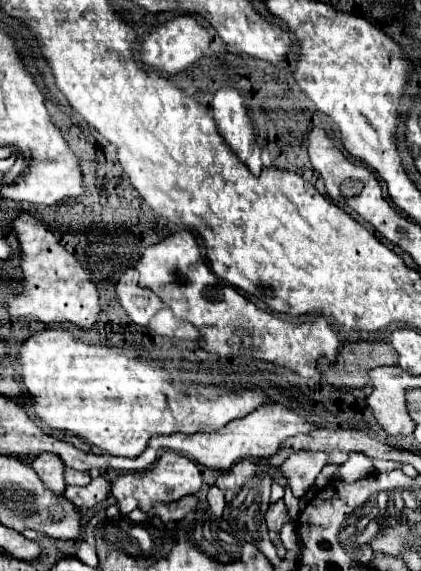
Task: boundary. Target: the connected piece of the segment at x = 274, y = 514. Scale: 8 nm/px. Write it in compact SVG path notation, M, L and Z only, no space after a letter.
M278 501L278 503L270 505L270 509L268 509L268 513L266 513L266 525L268 525L268 529L270 529L270 537L278 537L278 529L280 529L286 521L290 521L290 517L288 517L288 511L286 511L284 501Z

